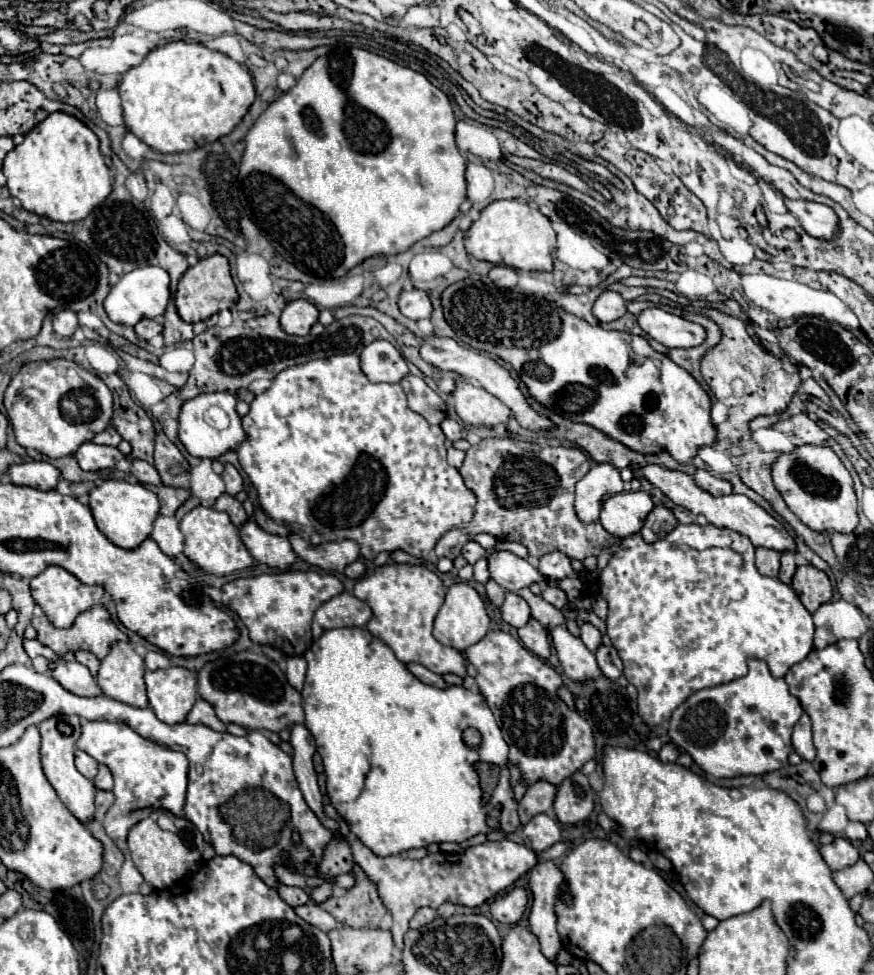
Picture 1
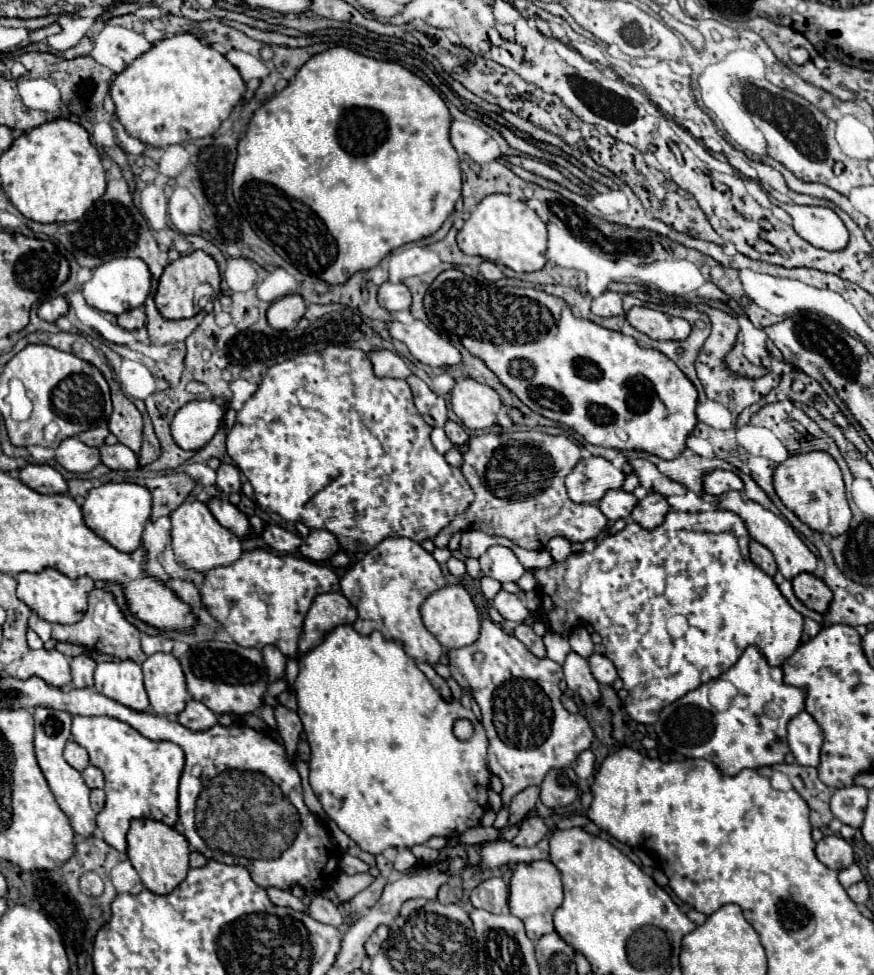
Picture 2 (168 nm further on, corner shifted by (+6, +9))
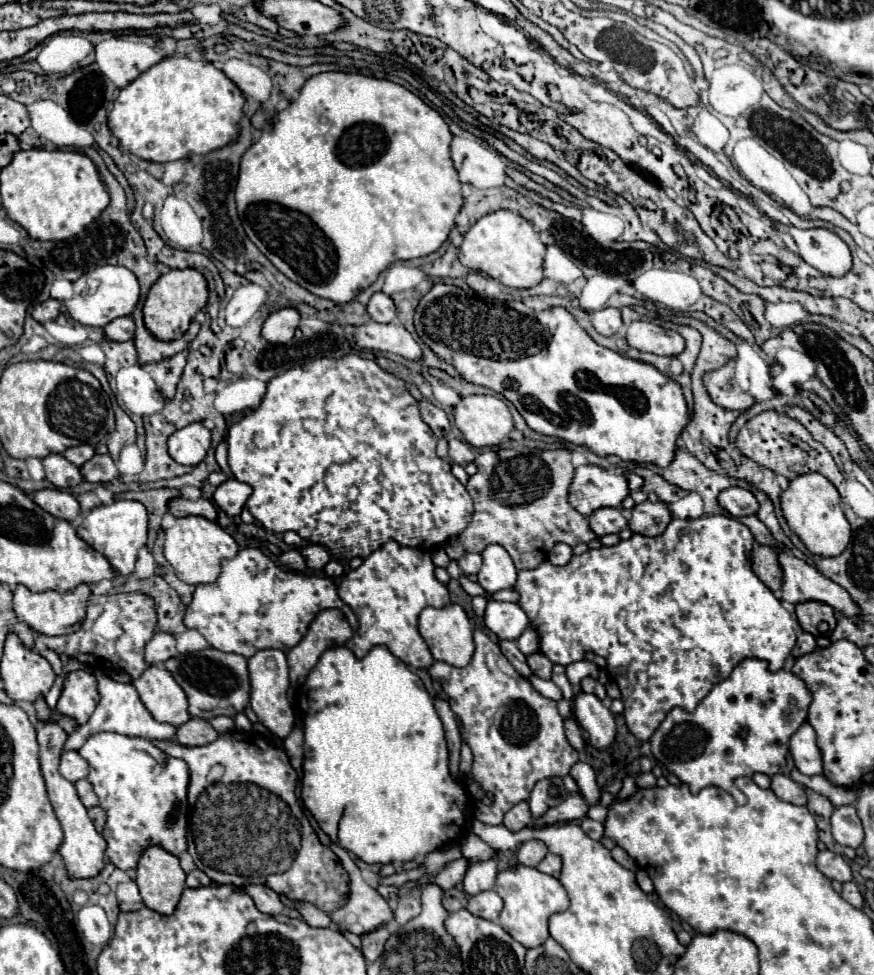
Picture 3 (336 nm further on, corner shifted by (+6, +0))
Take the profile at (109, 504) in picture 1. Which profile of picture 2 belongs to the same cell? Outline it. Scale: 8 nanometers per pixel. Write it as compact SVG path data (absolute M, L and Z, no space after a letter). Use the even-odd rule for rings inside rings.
M104 483L100 487L94 487L88 491L82 505L84 523L112 547L124 553L132 553L140 545L144 525L150 519L150 509L152 495L148 495L146 487L140 487L136 483Z

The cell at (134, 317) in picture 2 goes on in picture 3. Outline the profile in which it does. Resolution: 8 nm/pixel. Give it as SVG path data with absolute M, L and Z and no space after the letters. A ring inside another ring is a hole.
M124 316L124 318L116 318L116 320L108 322L104 326L104 336L108 340L114 340L114 342L132 340L132 336L134 336L134 322L132 322L132 318Z

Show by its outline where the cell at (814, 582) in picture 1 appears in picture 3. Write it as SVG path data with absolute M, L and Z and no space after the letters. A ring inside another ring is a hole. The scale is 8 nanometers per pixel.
M804 602L796 606L796 616L804 632L810 632L812 636L818 636L818 622L828 622L830 630L836 626L836 612L822 602Z

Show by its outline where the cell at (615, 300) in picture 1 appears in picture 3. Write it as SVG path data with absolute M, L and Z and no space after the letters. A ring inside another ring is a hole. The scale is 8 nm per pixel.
M604 308L598 312L592 312L592 326L602 336L614 336L622 330L622 318L618 308Z

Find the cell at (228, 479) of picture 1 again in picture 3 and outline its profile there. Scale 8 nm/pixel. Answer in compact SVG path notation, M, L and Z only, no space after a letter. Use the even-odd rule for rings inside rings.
M226 480L216 488L214 502L228 516L238 516L250 494L252 494L252 488L248 484L238 480Z

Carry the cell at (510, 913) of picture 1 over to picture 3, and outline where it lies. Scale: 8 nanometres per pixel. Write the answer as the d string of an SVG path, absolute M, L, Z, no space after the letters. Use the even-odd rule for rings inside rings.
M486 890L486 892L480 892L472 898L468 898L468 912L472 912L474 916L480 916L480 918L486 918L486 920L492 920L496 922L500 912L502 912L502 898L494 892L494 890Z

